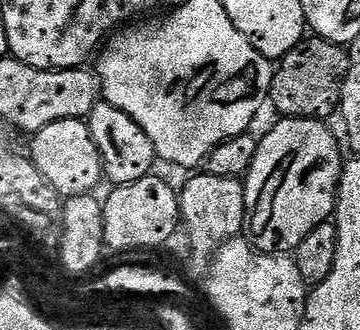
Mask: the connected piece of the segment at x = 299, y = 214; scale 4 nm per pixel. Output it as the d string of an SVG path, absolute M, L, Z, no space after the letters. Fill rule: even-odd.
M282 118L279 124L265 137L259 139L256 158L244 177L246 186L245 235L256 252L290 254L316 230L316 226L327 223L334 215L334 204L338 201L338 183L342 177L344 155L338 149L338 140L320 120L292 120Z

